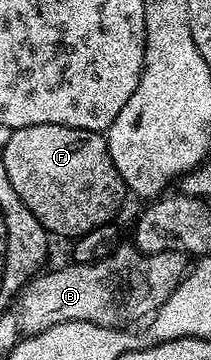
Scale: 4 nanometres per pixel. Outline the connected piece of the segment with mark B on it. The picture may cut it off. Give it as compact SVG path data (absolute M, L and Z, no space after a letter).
M120 243L113 251L113 255L109 255L97 263L89 263L88 265L67 263L64 269L55 269L52 273L40 272L32 277L18 294L19 328L24 334L30 335L43 333L49 327L70 321L97 323L101 327L113 327L114 329L142 322L159 309L161 303L183 280L185 276L183 261L185 261L185 257L182 253L140 253L134 244Z

